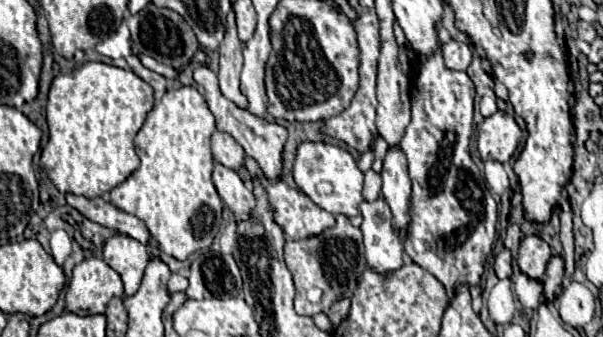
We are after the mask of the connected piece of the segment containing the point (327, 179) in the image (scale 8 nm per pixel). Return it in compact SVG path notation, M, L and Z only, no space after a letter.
M303 141L297 147L295 163L293 163L293 179L299 191L303 191L315 205L319 205L321 209L333 215L339 215L339 213L347 217L357 215L357 205L363 199L361 193L357 191L357 175L363 175L363 173L357 167L355 157L339 145L331 145L323 141Z

